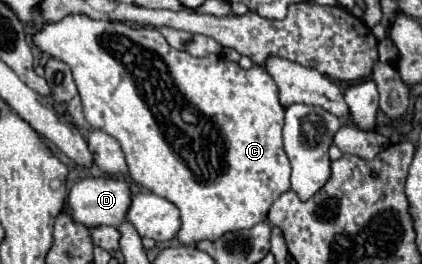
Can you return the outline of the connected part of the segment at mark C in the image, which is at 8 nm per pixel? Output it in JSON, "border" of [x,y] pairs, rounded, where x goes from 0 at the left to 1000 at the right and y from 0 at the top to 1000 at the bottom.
{"border":[[[156,61],[156,76],[128,83],[128,91],[109,91],[100,98],[85,129],[81,129],[81,167],[118,205],[133,227],[156,235],[171,258],[180,326],[185,326],[185,356],[194,371],[194,402],[199,402],[199,439],[213,462],[213,477],[246,492],[251,508],[270,515],[284,553],[289,576],[299,591],[299,621],[303,621],[303,652],[313,659],[313,682],[351,720],[360,720],[365,735],[412,765],[427,788],[427,826],[431,826],[431,864],[422,879],[422,909],[427,924],[441,932],[460,932],[469,909],[498,902],[512,909],[521,902],[531,879],[550,879],[550,871],[573,871],[573,864],[597,864],[611,841],[626,841],[640,795],[640,773],[673,727],[687,720],[687,614],[678,606],[678,583],[668,568],[668,477],[673,477],[673,402],[664,394],[659,371],[659,326],[645,303],[645,288],[630,273],[630,258],[616,250],[597,250],[592,265],[569,258],[559,235],[536,227],[521,205],[498,205],[483,220],[455,220],[445,197],[422,197],[412,189],[389,136],[379,129],[374,106],[365,98],[346,98],[346,106],[313,106],[294,83],[237,83],[237,76],[213,76],[209,61]]]}

